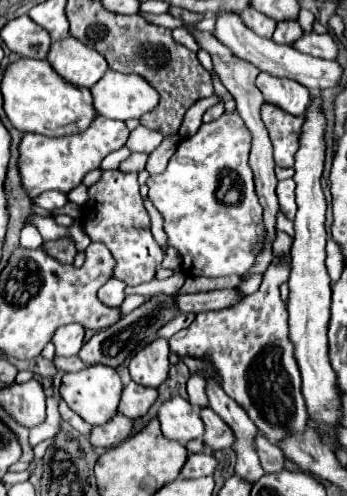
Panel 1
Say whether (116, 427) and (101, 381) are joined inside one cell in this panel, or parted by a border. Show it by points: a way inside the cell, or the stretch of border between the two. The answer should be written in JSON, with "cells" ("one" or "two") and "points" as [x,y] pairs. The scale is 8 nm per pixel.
{"cells":"two","points":[[93,427],[105,424],[105,422],[108,422],[109,420],[111,420],[111,418],[114,418],[118,413]]}

